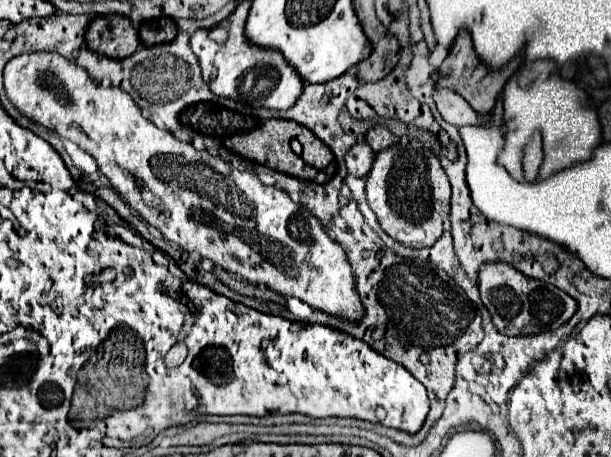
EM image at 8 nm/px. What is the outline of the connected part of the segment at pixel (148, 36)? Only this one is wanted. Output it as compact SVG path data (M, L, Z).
M169 17L143 21L139 27L139 39L143 45L159 45L163 41L173 41L175 35L177 35L177 25Z

